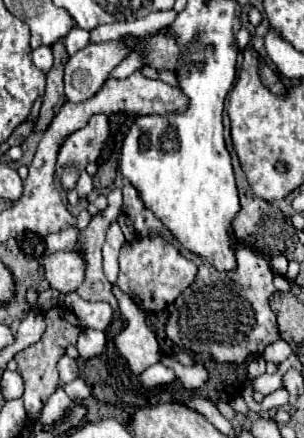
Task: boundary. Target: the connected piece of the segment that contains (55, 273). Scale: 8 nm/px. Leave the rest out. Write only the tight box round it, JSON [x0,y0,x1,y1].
[45,253,85,293]

